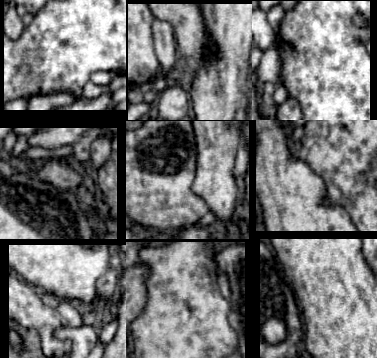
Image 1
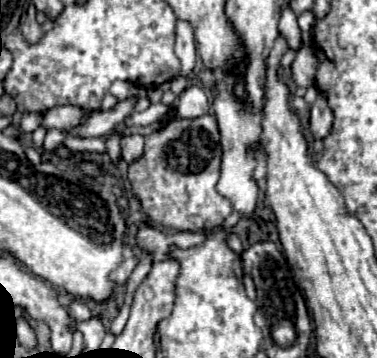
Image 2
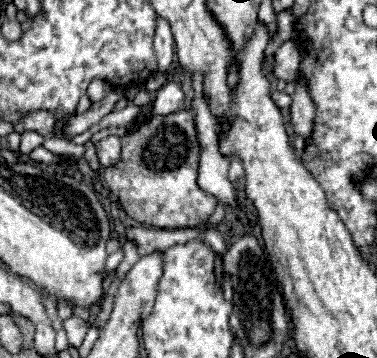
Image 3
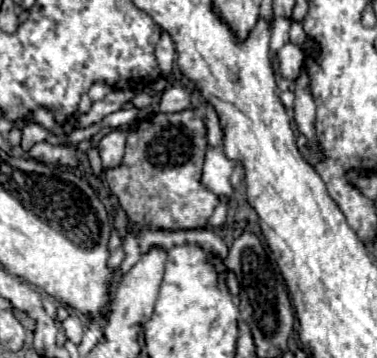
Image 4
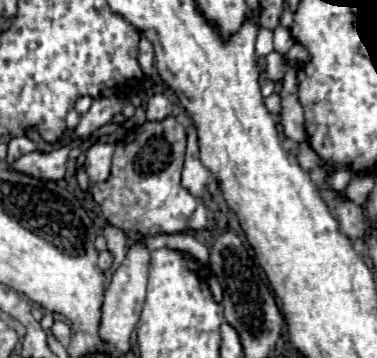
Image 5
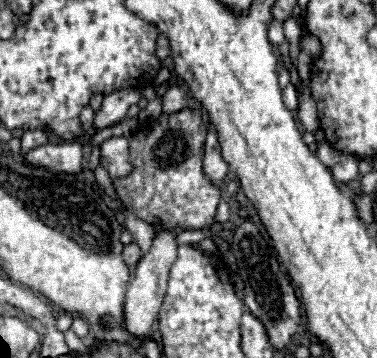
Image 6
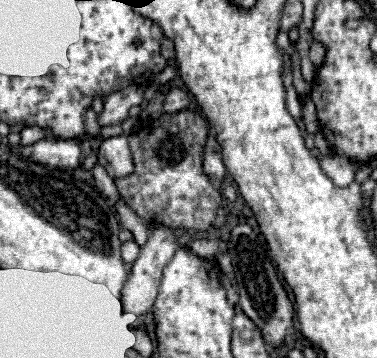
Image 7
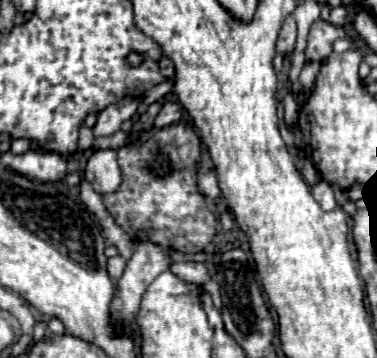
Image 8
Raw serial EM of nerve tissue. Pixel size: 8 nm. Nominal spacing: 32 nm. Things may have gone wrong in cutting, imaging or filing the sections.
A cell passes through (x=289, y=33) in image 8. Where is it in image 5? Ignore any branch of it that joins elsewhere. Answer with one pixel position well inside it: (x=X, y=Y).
(x=273, y=2)

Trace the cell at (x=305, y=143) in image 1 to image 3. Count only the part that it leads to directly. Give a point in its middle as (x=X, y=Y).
(x=363, y=124)

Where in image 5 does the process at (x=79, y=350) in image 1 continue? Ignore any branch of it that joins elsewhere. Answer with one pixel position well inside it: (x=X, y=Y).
(x=61, y=330)

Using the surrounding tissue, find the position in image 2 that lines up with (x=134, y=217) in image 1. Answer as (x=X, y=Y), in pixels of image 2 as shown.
(x=157, y=218)

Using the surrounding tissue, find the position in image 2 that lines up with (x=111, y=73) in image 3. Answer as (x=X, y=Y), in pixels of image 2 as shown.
(x=133, y=75)

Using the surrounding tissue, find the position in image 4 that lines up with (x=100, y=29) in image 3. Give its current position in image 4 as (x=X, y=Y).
(x=99, y=33)

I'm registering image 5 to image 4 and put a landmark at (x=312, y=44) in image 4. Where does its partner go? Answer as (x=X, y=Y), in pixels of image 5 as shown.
(x=298, y=50)

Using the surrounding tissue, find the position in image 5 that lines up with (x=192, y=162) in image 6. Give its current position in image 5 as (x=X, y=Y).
(x=173, y=168)

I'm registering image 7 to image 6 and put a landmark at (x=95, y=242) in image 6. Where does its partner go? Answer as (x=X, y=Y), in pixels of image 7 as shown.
(x=90, y=239)

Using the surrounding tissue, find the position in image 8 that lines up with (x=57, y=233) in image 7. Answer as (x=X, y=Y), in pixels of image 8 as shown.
(x=42, y=246)

